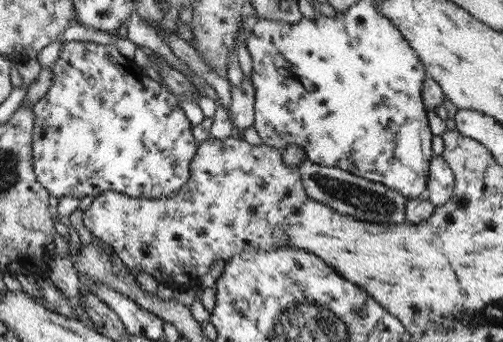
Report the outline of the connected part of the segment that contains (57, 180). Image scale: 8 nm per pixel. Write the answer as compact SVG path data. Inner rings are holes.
M91 41L63 42L58 49L58 59L52 64L51 85L48 92L32 104L33 135L31 136L31 155L33 161L33 174L37 182L44 187L52 202L61 197L75 197L81 199L85 196L94 198L105 191L115 191L129 198L167 199L177 195L180 187L189 179L189 163L197 151L197 142L191 136L191 125L185 118L183 110L179 108L176 97L161 83L153 81L141 71L132 60L125 58L113 44L95 44Z

